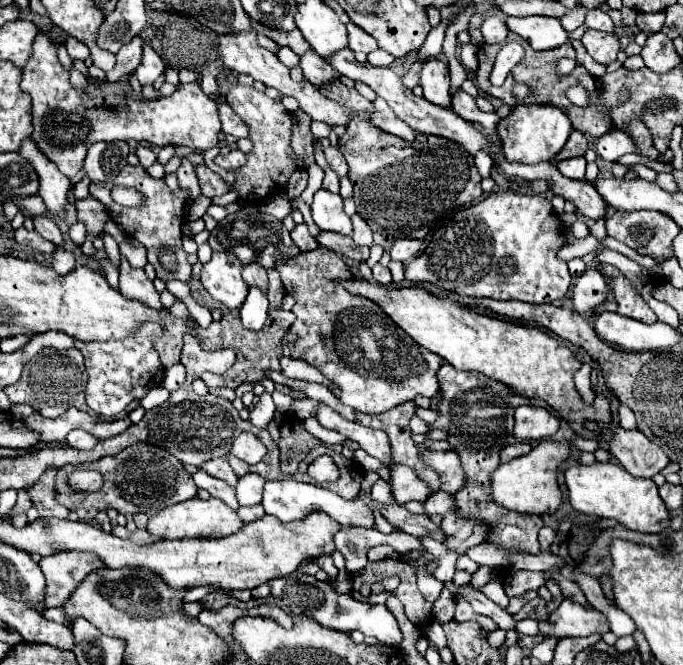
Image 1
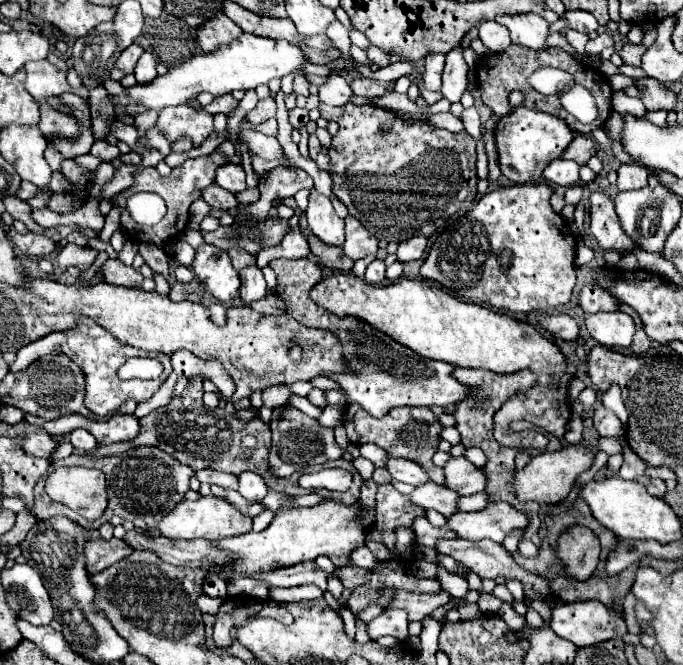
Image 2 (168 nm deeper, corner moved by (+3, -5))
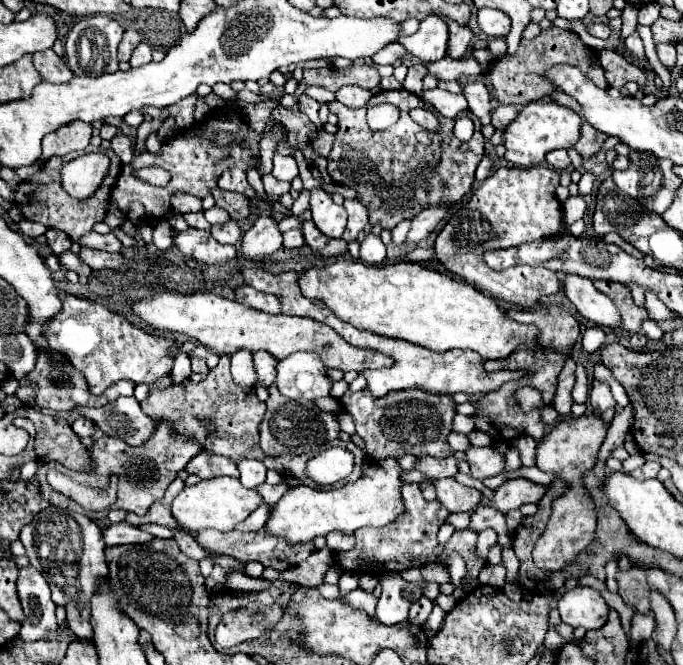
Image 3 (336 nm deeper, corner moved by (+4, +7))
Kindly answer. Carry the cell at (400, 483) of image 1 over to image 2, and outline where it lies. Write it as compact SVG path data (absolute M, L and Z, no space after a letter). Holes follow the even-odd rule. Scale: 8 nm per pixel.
M424 482L414 486L414 492L410 494L412 504L424 508L424 510L436 510L444 514L446 518L456 512L456 492L448 490L446 486L438 486L434 482Z

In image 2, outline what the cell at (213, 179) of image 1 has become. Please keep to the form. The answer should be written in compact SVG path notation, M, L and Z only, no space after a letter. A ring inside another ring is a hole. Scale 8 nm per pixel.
M216 182L210 184L208 188L204 188L202 192L202 198L212 206L212 208L236 208L238 206L238 200L234 198L232 192L224 192L224 188L220 188Z

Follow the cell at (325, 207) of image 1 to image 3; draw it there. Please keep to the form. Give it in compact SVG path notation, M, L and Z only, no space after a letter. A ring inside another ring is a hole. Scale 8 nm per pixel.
M311 190L311 212L315 226L329 238L341 238L345 232L347 212L337 206L325 190Z

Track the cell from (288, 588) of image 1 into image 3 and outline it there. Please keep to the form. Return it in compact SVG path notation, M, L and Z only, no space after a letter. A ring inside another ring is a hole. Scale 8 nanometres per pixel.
M383 574L383 598L377 604L377 620L383 624L399 624L407 620L409 606L423 596L419 582L407 582L399 574Z

